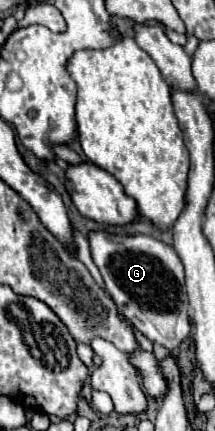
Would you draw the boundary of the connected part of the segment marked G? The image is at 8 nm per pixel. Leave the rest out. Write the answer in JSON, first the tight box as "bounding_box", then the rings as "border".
{"bounding_box":[89,231,191,351],"border":[[[93,231],[89,235],[91,255],[99,267],[107,291],[117,309],[143,333],[149,341],[159,343],[167,351],[177,351],[191,333],[189,299],[183,279],[183,263],[171,245],[147,235],[109,235]]]}

